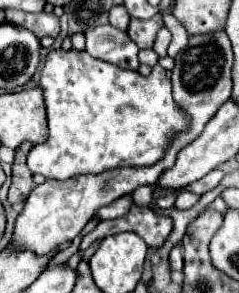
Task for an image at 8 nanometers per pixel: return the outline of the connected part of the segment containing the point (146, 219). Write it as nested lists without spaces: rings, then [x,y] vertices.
[[[132,204],[126,216],[104,220],[90,234],[86,234],[80,243],[80,250],[90,248],[98,238],[106,238],[110,234],[120,234],[120,232],[136,232],[138,236],[144,238],[148,248],[158,250],[166,242],[166,236],[172,232],[172,220],[168,216],[154,214],[152,206]]]

